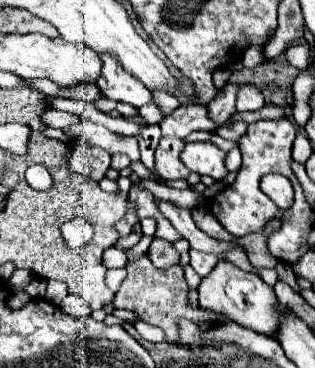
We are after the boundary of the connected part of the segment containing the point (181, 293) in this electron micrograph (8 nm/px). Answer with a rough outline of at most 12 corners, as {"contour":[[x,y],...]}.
{"contour":[[145,255],[129,265],[115,307],[163,329],[181,345],[177,317],[225,323],[191,307],[179,265],[153,267]]}

